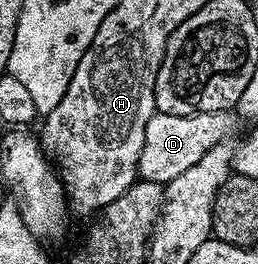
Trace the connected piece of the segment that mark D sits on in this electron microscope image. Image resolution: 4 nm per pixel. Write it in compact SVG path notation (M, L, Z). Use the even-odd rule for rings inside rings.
M231 112L199 113L198 115L166 115L155 113L146 123L146 139L142 143L142 153L138 159L137 174L143 180L153 181L162 187L168 182L178 179L182 171L194 167L206 151L215 145L223 145L235 127L237 118Z

